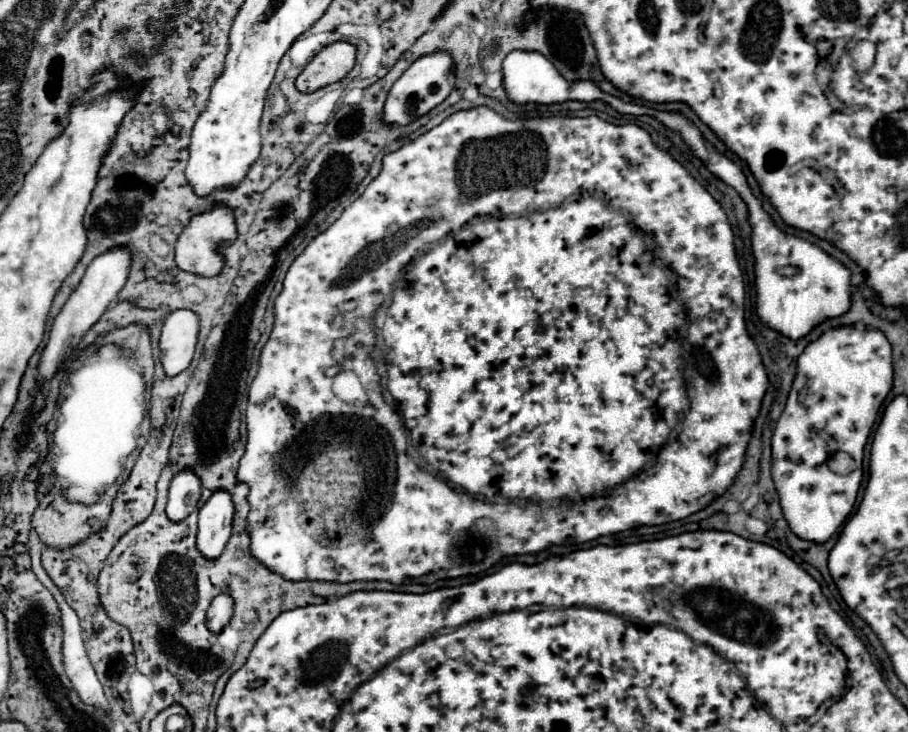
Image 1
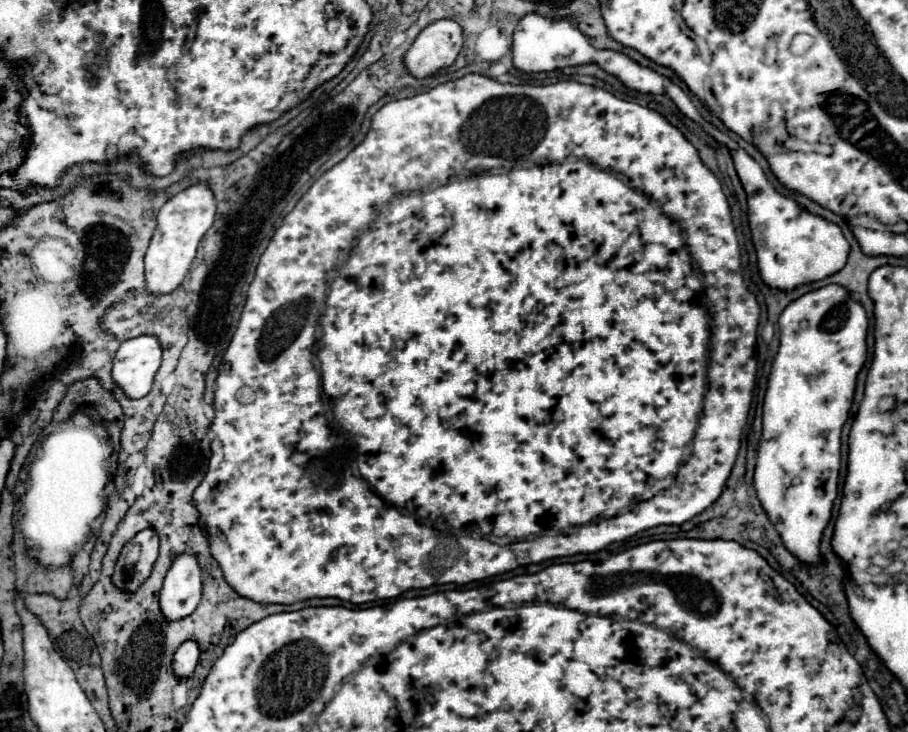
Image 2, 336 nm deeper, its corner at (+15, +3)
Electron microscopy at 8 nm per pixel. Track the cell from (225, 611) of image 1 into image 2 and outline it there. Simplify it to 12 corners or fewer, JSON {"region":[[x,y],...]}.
{"region":[[182,642],[174,654],[174,674],[188,678],[200,658],[198,642]]}

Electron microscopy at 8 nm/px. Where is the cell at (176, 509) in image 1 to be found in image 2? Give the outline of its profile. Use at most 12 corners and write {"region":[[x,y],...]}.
{"region":[[156,530],[136,534],[120,552],[112,582],[136,588],[158,558]]}

